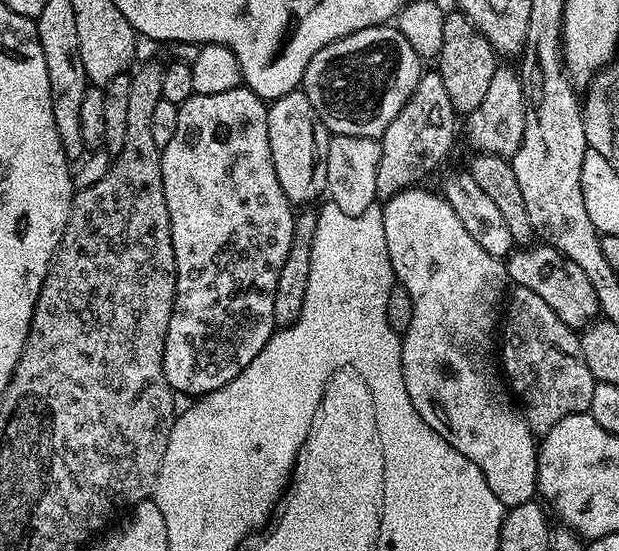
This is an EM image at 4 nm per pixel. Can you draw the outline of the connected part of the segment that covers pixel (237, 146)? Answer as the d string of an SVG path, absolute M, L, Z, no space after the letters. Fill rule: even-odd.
M246 86L226 89L226 93L206 93L205 95L191 95L184 103L179 104L177 128L170 143L160 152L162 161L162 189L166 193L166 209L170 213L170 229L172 230L172 244L176 258L176 300L170 313L170 325L164 342L164 372L166 381L172 386L173 392L181 396L199 397L210 393L214 389L222 389L270 341L273 331L277 330L274 317L274 293L278 289L278 277L282 273L282 265L286 265L286 257L290 253L290 245L294 235L294 207L282 193L282 185L278 182L278 175L274 170L273 158L270 157L268 107L265 100Z

